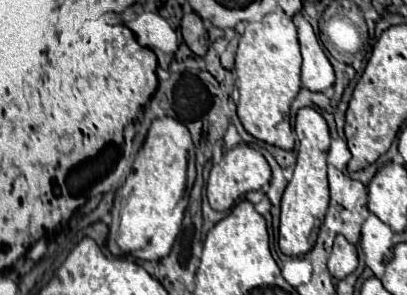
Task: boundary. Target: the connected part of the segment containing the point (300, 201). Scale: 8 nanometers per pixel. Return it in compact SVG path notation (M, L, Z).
M303 107L295 119L297 133L297 163L293 179L289 181L281 197L281 225L279 225L279 247L285 255L301 257L311 251L317 239L317 231L323 223L329 205L327 187L327 151L329 151L329 129L317 109Z

